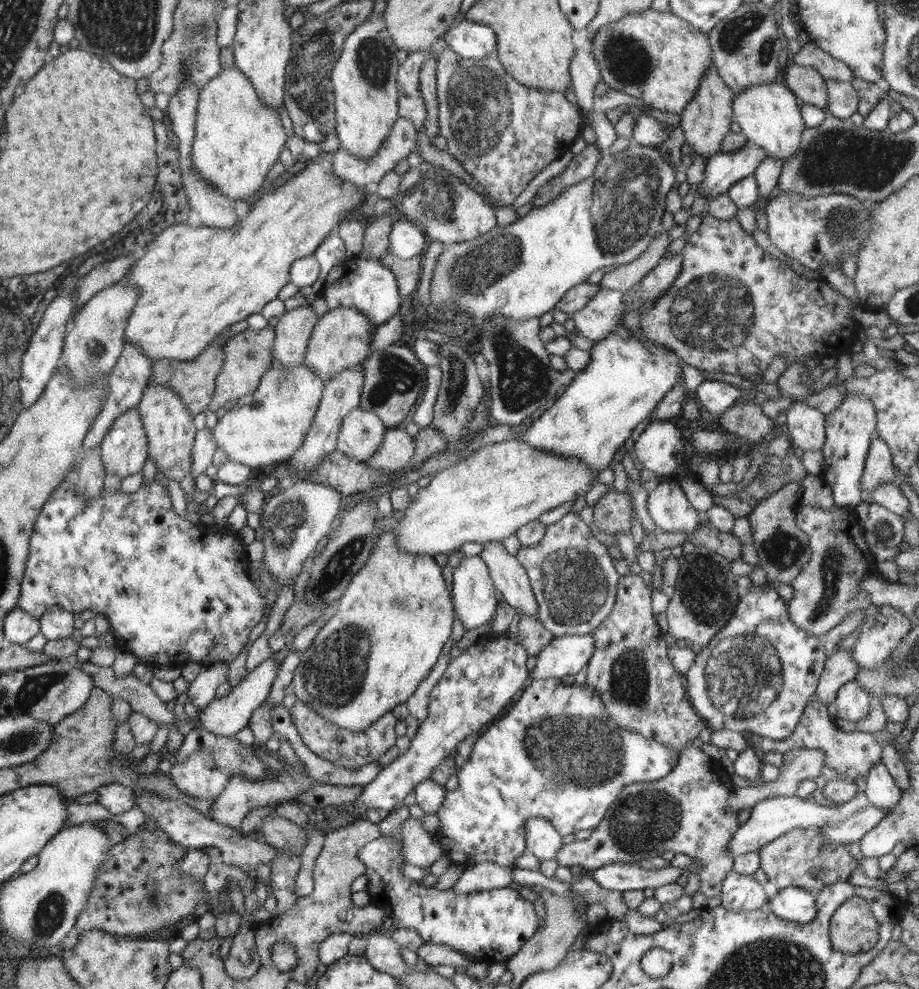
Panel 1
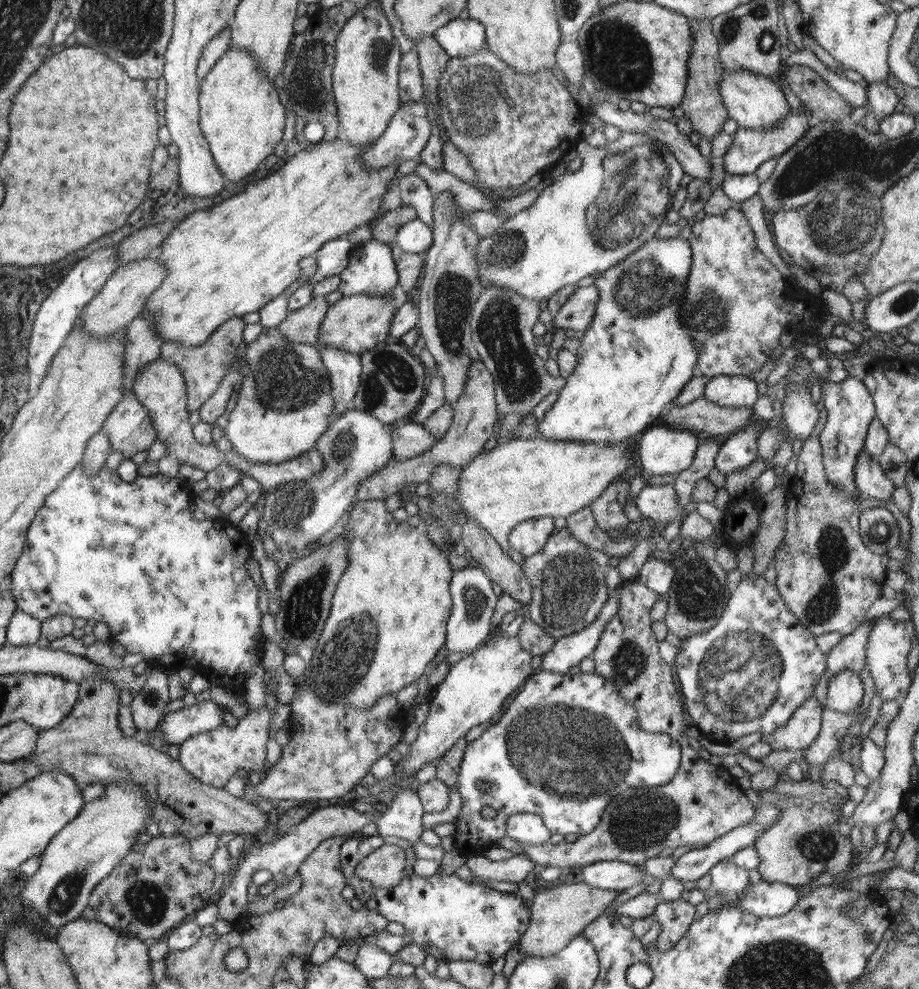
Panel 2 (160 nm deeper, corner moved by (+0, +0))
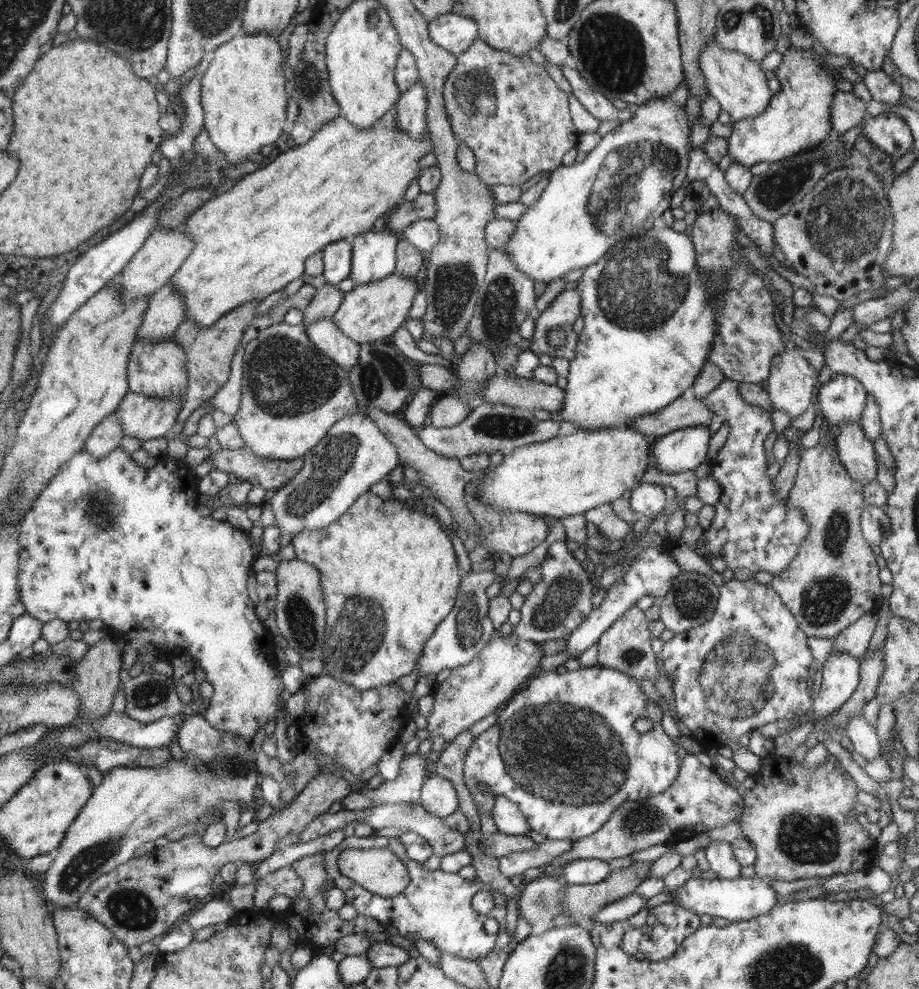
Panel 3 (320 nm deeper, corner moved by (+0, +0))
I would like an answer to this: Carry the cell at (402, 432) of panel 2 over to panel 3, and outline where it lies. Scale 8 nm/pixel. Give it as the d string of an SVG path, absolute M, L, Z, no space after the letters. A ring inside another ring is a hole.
M484 403L468 413L468 416L456 426L442 428L426 424L424 427L416 428L416 434L424 446L446 458L461 459L472 454L480 454L487 458L496 450L502 452L503 456L508 456L521 446L550 440L558 434L560 425L558 420L552 418L538 420L534 417L533 411L524 408Z

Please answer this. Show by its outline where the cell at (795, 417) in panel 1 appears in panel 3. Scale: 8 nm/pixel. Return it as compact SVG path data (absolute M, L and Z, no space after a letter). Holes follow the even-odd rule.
M796 346L792 350L786 349L780 355L774 356L767 378L767 391L773 406L789 414L792 419L800 416L810 406L812 394L819 385L818 375L825 364L826 359L822 356L822 352L809 346Z

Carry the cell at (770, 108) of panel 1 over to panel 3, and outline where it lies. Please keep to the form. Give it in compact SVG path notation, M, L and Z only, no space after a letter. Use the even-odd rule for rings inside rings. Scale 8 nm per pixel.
M715 38L702 47L699 63L707 92L718 100L722 110L726 110L734 122L755 117L766 110L772 94L760 64L750 60L745 54L723 49Z

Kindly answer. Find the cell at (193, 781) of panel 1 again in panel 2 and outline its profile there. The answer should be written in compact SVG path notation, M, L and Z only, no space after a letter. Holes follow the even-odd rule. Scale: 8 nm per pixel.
M267 705L260 707L258 711L249 710L248 714L241 718L238 726L231 730L228 726L210 730L210 732L200 732L194 738L188 738L180 744L180 766L192 774L196 780L202 784L208 784L218 789L225 789L227 783L239 769L246 772L252 770L264 773L268 766L266 743L270 738L270 722L272 714L267 710Z

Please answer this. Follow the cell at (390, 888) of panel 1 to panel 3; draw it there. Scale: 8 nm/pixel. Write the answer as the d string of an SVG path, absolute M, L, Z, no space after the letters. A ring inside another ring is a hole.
M350 836L344 838L339 846L324 854L323 860L326 872L333 882L333 886L340 888L345 894L345 904L350 904L356 909L358 915L374 917L385 928L390 925L399 930L399 934L407 936L413 934L426 940L442 952L455 954L457 957L468 960L480 960L485 957L494 946L496 946L497 934L488 934L484 929L484 921L487 918L494 918L498 921L500 930L506 929L506 904L507 898L498 891L493 890L489 885L484 884L477 878L464 879L458 873L447 873L443 870L426 870L421 863L408 858L406 847L398 841L398 838L386 838L386 836L358 838ZM347 849L390 849L400 862L405 864L409 872L409 886L396 896L386 898L364 890L357 882L344 876L338 870L337 858ZM478 890L492 892L494 907L487 915L478 913L472 908L471 900Z

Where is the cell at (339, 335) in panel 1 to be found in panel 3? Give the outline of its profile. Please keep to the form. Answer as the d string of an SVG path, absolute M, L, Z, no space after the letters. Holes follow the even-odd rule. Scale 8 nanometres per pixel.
M394 272L382 280L360 284L346 292L332 320L348 338L360 345L374 341L389 341L390 336L407 320L416 292L417 284L414 279L404 278Z

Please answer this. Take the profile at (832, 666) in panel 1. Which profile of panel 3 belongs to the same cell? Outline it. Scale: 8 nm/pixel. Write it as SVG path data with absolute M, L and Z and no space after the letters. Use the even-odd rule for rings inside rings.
M875 612L863 614L854 624L847 626L834 638L834 651L846 652L857 661L860 660L870 644L878 617Z

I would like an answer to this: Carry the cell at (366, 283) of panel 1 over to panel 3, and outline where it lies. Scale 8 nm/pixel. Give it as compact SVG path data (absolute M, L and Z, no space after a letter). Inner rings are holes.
M388 229L367 231L349 239L352 246L351 273L355 286L370 284L394 274L398 236Z

